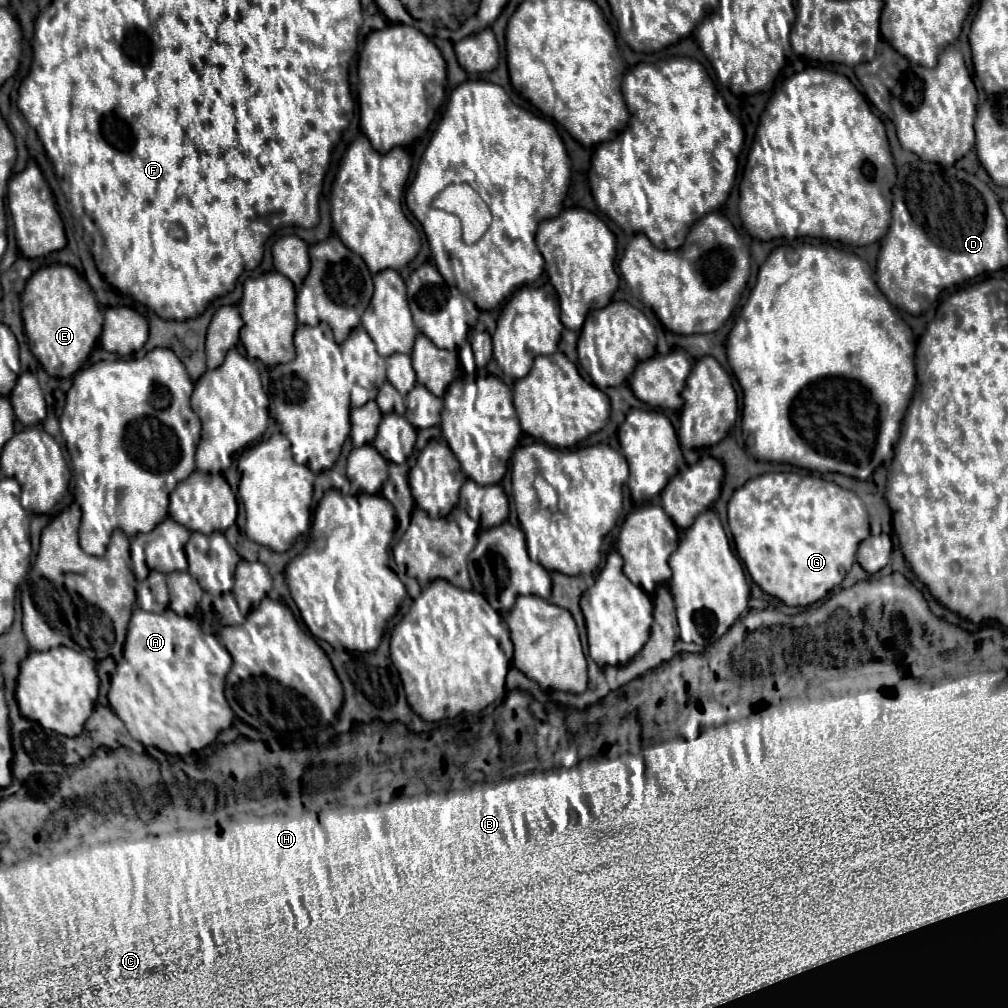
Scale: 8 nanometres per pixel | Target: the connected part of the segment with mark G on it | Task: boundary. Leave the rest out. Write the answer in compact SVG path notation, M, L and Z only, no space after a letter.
M766 473L766 475L760 475L756 479L750 479L744 487L740 487L738 491L734 491L732 499L728 501L728 527L730 527L730 533L734 537L734 543L736 543L736 551L740 555L740 559L744 561L750 577L760 585L760 589L772 597L778 597L780 601L784 601L786 605L790 607L806 607L806 605L812 605L820 599L824 599L834 587L838 587L842 583L842 579L846 577L846 573L850 571L852 563L854 563L854 555L856 555L856 549L858 545L870 535L870 525L868 525L868 513L862 505L862 501L858 499L856 493L848 491L848 489L842 489L838 487L836 483L830 483L830 481L824 481L823 478L816 475L803 475L799 473Z

